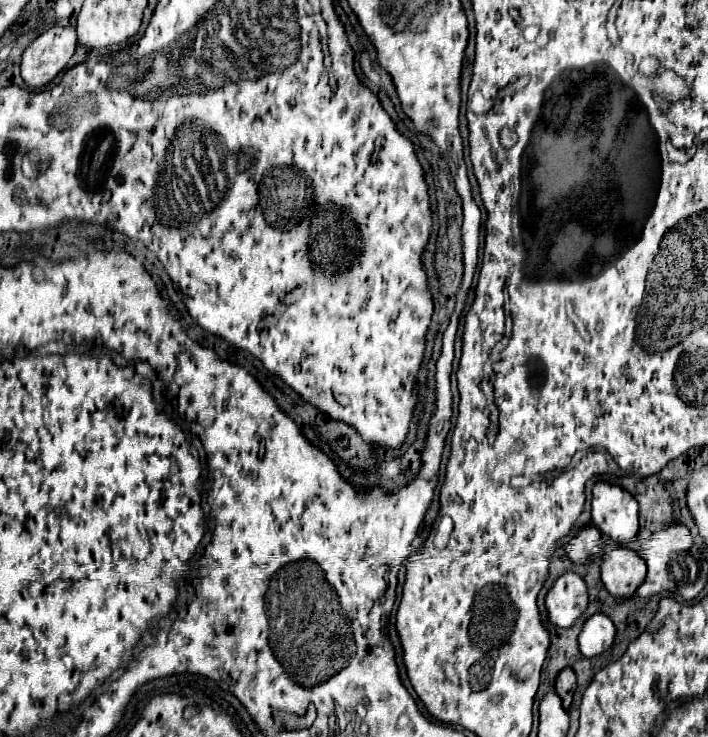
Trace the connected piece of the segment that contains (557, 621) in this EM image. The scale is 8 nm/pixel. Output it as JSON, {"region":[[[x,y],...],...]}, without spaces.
{"region":[[[564,573],[546,595],[548,617],[556,627],[572,627],[588,607],[588,587],[576,573]]]}

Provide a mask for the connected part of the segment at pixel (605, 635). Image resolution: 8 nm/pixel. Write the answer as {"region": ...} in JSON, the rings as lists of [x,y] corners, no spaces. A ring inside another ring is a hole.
{"region":[[[602,613],[592,615],[590,619],[586,619],[582,633],[578,637],[580,651],[584,657],[598,657],[614,645],[614,637],[616,637],[616,629],[606,615]]]}

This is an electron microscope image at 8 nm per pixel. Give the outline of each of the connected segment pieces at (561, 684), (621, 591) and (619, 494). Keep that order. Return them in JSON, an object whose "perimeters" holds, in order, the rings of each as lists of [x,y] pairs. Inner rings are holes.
{"perimeters":[[[[572,669],[560,671],[560,675],[558,675],[558,679],[556,679],[556,693],[560,695],[562,705],[564,705],[566,711],[570,709],[574,691],[576,691],[576,675],[574,675],[574,671],[572,671]]],[[[614,549],[604,555],[602,583],[606,591],[616,599],[630,599],[636,595],[640,583],[644,583],[646,563],[630,549]]],[[[596,483],[592,499],[592,521],[600,533],[620,545],[636,541],[640,533],[636,499],[610,483]]]]}

